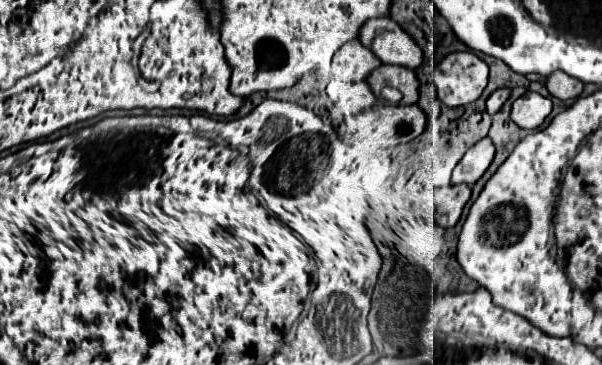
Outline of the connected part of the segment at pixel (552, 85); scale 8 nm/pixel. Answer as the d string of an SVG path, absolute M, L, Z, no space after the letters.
M552 72L552 76L546 78L546 88L552 96L560 100L570 100L570 98L580 96L584 84L578 78L568 76L566 72Z

